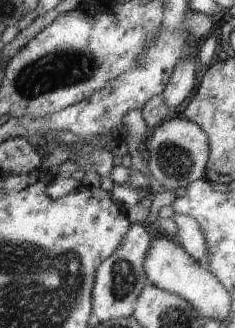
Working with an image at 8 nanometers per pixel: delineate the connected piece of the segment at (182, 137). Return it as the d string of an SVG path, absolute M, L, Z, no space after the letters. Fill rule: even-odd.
M170 114L153 129L145 145L149 153L147 171L150 180L158 182L166 190L187 188L192 182L205 178L210 160L210 142L206 130L196 122L182 115Z

